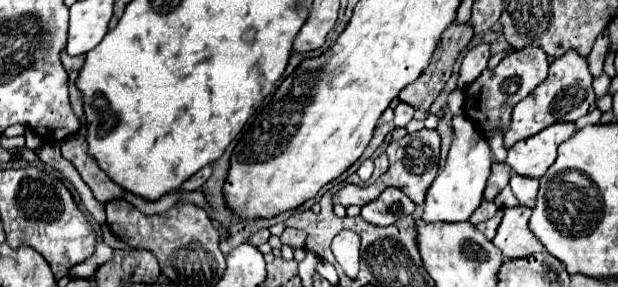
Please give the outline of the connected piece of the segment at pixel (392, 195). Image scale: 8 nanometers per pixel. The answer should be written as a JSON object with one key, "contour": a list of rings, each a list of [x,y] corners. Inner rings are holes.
{"contour":[[[391,187],[377,197],[377,201],[369,201],[369,205],[361,207],[361,217],[373,225],[391,225],[401,215],[411,215],[415,211],[413,201],[401,193],[401,189]]]}

